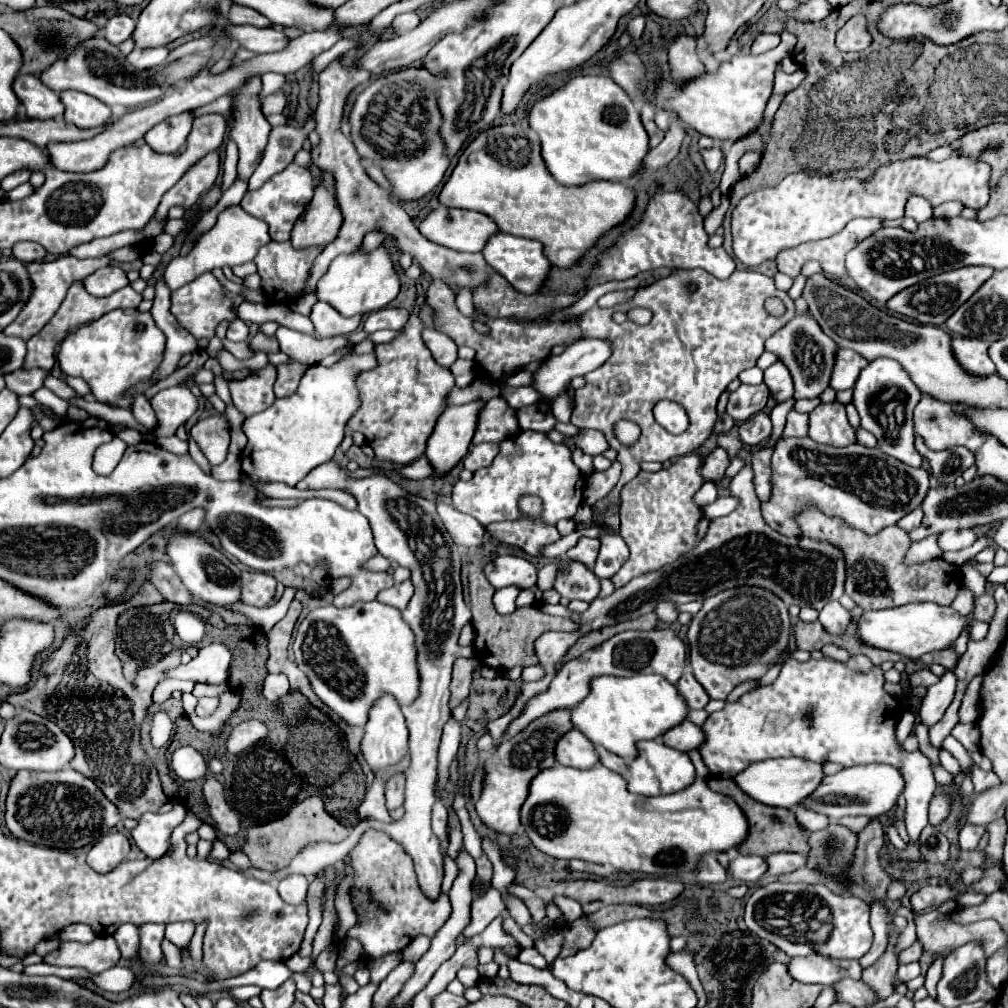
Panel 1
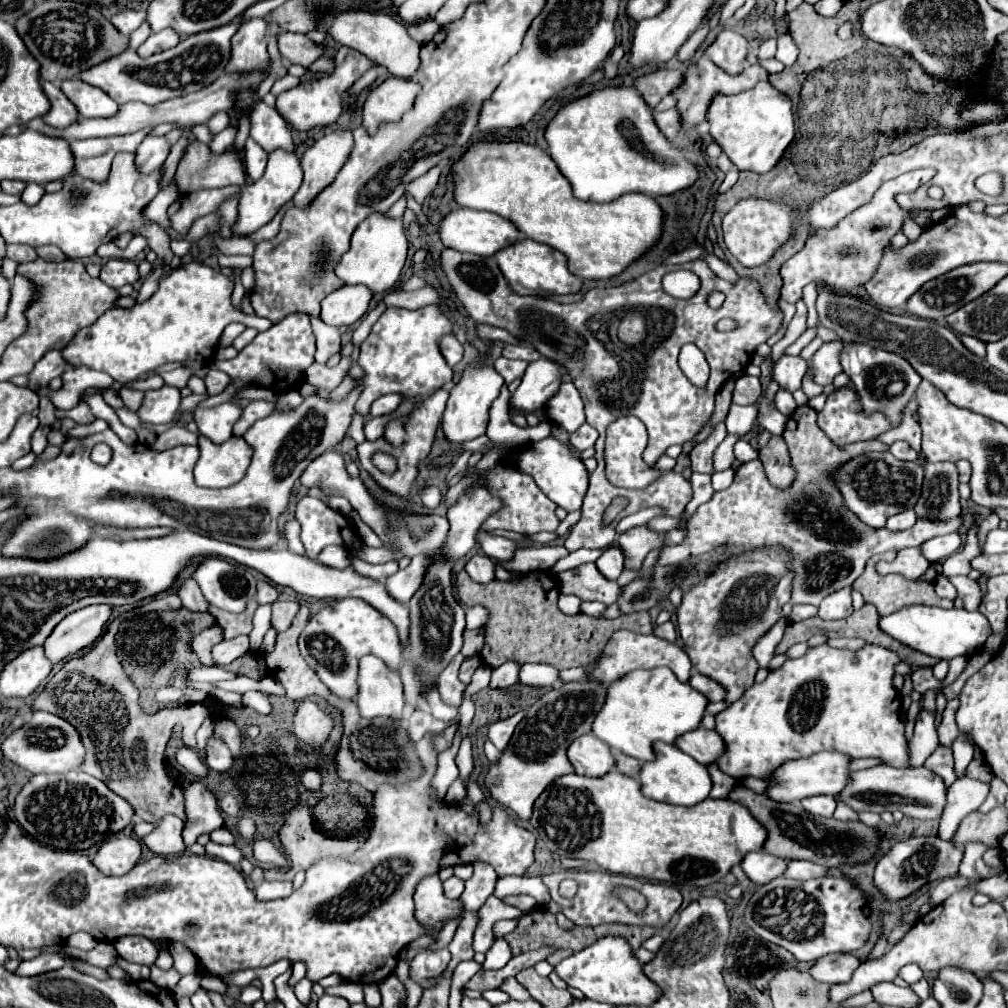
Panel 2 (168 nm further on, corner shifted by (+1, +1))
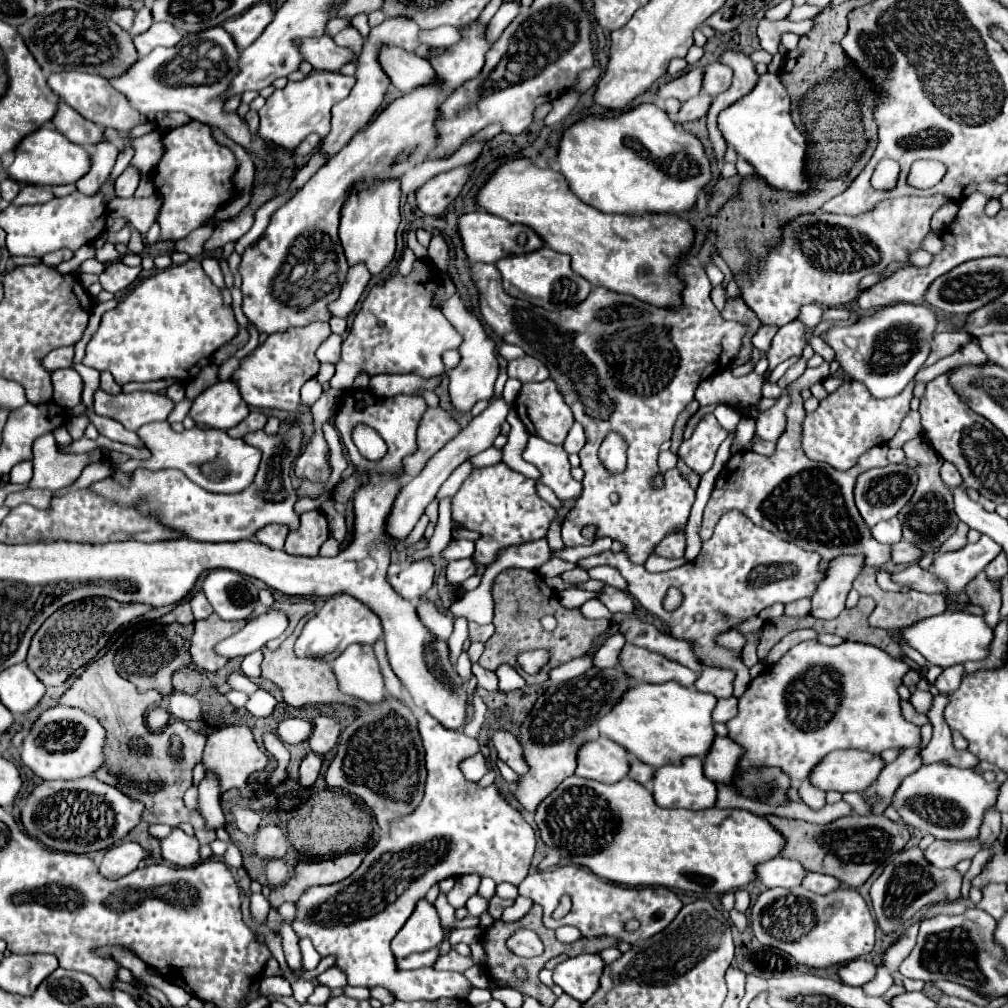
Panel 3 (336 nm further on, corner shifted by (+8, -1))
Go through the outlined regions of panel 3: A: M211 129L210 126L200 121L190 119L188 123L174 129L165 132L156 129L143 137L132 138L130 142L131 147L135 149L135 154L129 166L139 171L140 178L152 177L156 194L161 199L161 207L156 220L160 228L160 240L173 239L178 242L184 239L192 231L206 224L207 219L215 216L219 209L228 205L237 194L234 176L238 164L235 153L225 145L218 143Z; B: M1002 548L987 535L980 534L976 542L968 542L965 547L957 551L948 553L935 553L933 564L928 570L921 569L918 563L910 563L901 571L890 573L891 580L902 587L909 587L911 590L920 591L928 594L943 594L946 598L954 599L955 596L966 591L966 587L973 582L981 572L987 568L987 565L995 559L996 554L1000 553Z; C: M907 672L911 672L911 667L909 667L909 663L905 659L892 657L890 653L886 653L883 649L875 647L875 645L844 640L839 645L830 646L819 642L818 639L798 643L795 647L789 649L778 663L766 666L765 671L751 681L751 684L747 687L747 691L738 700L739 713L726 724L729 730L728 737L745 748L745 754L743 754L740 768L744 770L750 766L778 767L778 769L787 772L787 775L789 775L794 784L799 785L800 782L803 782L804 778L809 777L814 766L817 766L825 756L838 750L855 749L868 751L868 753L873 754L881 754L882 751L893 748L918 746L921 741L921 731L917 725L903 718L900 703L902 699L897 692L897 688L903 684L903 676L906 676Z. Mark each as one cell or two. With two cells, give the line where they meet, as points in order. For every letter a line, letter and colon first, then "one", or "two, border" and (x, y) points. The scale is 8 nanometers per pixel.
A: two, border (163, 131), (160, 136), (162, 153), (151, 172), (151, 176)
B: two, border (929, 569), (943, 585), (941, 593)
C: one

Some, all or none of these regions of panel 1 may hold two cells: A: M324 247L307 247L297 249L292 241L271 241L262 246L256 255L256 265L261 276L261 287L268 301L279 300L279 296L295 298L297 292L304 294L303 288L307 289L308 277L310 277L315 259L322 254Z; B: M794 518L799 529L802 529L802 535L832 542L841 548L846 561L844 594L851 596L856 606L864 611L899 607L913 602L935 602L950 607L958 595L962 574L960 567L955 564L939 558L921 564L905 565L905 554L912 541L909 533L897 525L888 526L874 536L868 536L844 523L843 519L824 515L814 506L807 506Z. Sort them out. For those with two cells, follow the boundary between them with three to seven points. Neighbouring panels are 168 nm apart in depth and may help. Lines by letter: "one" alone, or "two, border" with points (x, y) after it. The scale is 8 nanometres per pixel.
A: one
B: one

